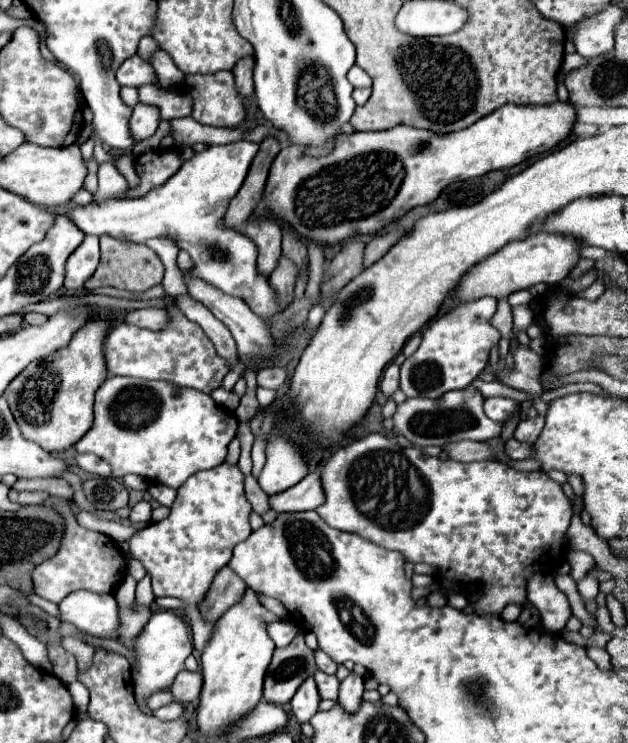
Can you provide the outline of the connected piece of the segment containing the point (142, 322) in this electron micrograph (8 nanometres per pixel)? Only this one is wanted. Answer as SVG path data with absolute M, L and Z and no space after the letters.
M142 308L126 314L126 324L134 324L146 330L164 330L170 324L170 316L166 308Z

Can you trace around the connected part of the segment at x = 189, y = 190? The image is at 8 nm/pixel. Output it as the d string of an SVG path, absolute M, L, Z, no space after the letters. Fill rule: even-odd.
M240 140L224 146L210 146L204 152L194 154L164 186L154 188L142 198L122 198L90 202L86 206L76 206L64 214L84 232L94 236L114 236L134 244L144 244L148 238L162 236L184 248L194 260L192 276L198 276L226 294L242 298L254 314L268 320L282 312L276 304L276 294L272 292L268 278L256 272L256 244L234 228L222 224L228 202L240 190L248 168L260 150L258 142Z

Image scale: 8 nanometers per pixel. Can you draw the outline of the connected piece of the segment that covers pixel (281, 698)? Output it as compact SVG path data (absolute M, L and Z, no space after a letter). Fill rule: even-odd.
M304 630L288 648L276 648L264 678L264 698L272 704L288 704L298 686L316 672L314 652L304 644Z

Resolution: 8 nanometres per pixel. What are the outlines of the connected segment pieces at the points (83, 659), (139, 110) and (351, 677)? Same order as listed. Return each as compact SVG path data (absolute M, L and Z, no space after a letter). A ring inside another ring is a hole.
M64 638L64 648L68 648L68 652L72 652L76 656L78 668L88 668L88 664L92 660L94 646L88 646L78 638Z
M138 104L132 110L132 118L130 118L130 132L134 136L136 142L150 138L160 122L160 112L156 106L148 106L148 104Z
M350 672L342 682L340 682L340 696L338 704L346 712L356 712L358 704L362 702L362 692L364 692L364 678Z

